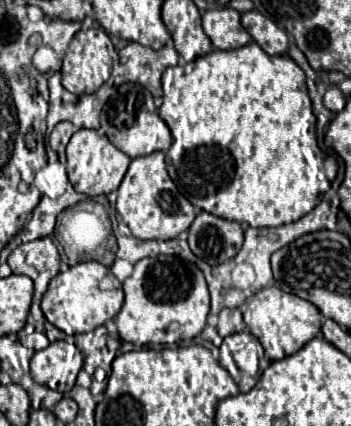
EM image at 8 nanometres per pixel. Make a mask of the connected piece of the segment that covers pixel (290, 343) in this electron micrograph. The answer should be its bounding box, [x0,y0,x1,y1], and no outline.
[244,286,322,361]

